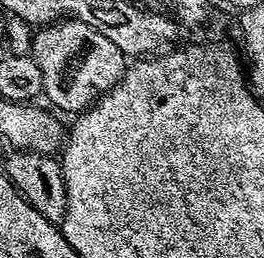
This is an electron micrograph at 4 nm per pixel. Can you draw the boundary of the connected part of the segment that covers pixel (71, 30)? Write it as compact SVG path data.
M65 17L57 22L39 28L32 39L30 54L42 69L46 99L57 112L83 113L96 100L108 94L126 70L126 56L123 51L106 37L99 27L85 19Z

